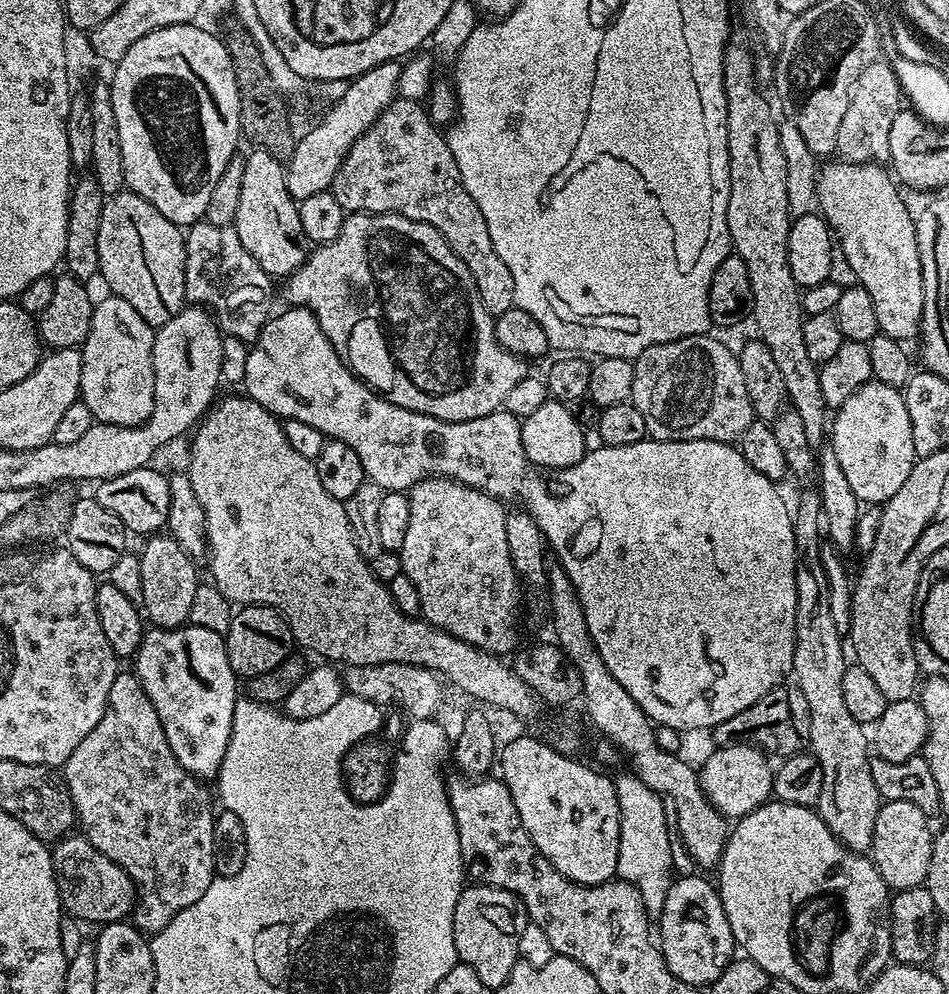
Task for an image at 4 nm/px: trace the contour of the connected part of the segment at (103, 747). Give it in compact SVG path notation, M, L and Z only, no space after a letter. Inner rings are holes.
M117 671L110 685L110 698L106 698L106 710L98 726L78 742L74 754L62 765L64 785L76 811L79 831L110 862L122 866L136 883L138 903L132 910L131 923L145 934L161 932L186 906L194 906L206 886L215 880L217 872L214 856L214 830L216 816L212 810L214 796L208 793L209 785L192 776L174 758L170 742L166 742L166 730L154 710L154 702L146 698L142 682L135 671Z

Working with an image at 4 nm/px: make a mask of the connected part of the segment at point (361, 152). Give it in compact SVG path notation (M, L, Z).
M419 99L393 100L389 108L356 139L354 146L350 146L330 191L334 198L338 198L338 206L342 206L345 213L398 214L402 218L434 226L434 230L446 238L450 250L454 250L454 254L458 254L460 261L470 270L478 298L482 298L482 306L486 306L490 315L495 318L517 307L518 297L514 294L514 277L510 274L510 266L498 258L498 250L494 250L494 242L490 242L490 230L486 230L486 218L482 218L478 202L474 202L474 198L466 194L466 186L462 186L462 174L458 174L458 166L454 162L454 154L450 154L445 133L431 119L427 107Z

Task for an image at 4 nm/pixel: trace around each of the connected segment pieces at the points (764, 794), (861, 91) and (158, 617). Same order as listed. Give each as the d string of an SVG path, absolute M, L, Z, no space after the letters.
M735 742L724 747L717 747L704 760L704 765L699 765L698 775L700 785L710 798L710 802L726 818L739 818L750 814L756 808L769 803L773 795L772 777L773 765L768 765L769 757L750 744Z
M884 58L870 62L870 66L864 67L862 74L858 74L848 95L846 114L842 117L836 139L836 152L851 164L883 165L890 161L890 129L894 114L898 114L901 107L898 74L894 74L891 63Z
M152 534L143 541L144 549L138 552L142 566L142 612L147 623L154 628L182 628L190 621L190 610L194 606L196 593L201 591L202 584L196 577L197 561L178 546L175 538L167 534Z

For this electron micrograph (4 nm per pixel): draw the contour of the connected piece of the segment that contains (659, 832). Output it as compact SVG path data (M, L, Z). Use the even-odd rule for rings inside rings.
M625 774L620 777L617 775L614 783L618 794L618 810L620 811L620 841L618 842L616 876L630 882L630 886L634 886L634 890L638 890L638 894L642 894L642 906L646 906L649 917L658 918L662 914L666 894L670 894L670 886L674 879L672 866L674 836L670 831L670 812L666 807L665 799L660 793L655 792L645 780Z

